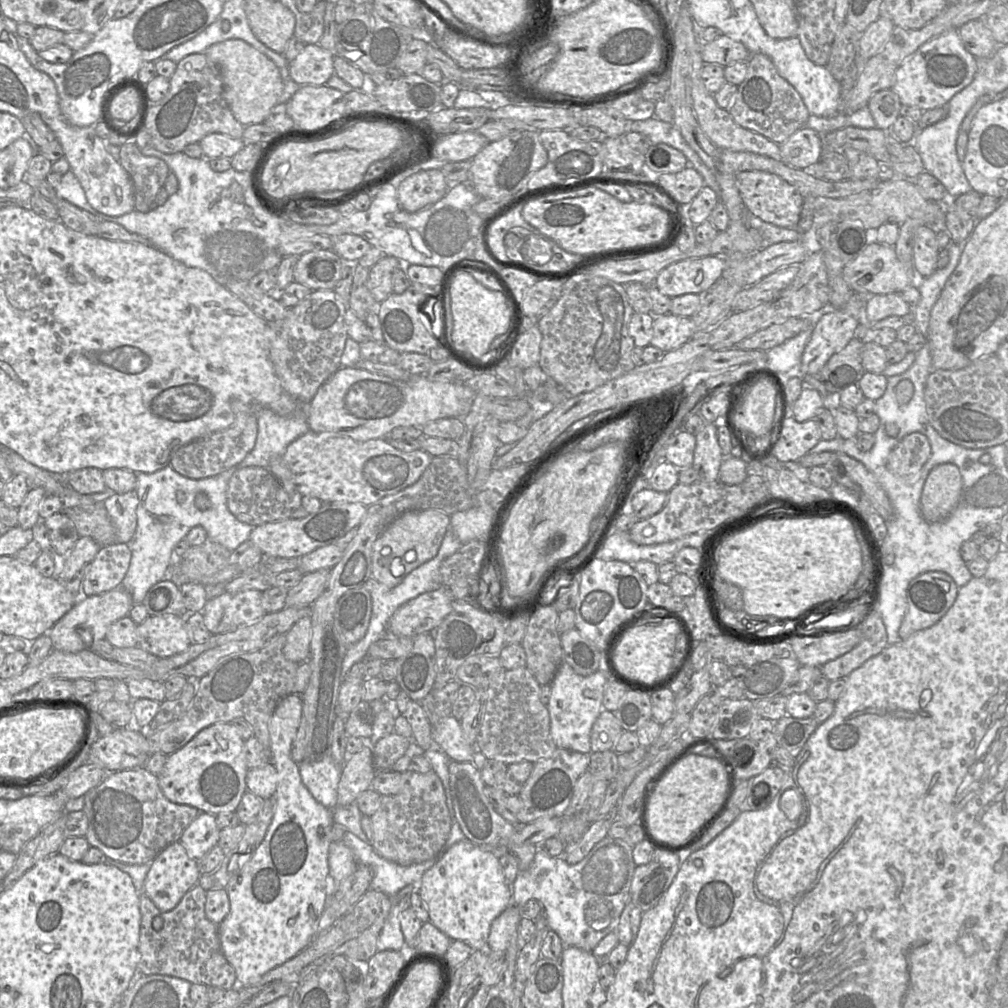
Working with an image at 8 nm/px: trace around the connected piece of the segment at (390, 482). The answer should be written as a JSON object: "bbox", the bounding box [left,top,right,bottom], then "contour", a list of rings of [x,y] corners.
{"bbox":[281,430,433,507],"contour":[[[312,430],[290,443],[281,457],[292,473],[296,491],[302,496],[316,497],[322,502],[361,503],[367,507],[414,484],[433,458],[422,449],[410,452],[398,450],[385,438],[356,441],[349,436]]]}

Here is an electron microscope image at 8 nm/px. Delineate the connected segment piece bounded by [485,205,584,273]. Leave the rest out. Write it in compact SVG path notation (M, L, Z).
M515 205L492 219L485 230L485 241L492 252L501 259L528 264L551 273L563 273L580 265L584 257L562 249L554 240L528 224L522 216L523 206Z

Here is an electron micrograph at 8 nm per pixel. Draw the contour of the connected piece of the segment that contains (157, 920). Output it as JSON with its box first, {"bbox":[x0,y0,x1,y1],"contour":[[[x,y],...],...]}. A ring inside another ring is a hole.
{"bbox":[139,884,237,990],"contour":[[[196,884],[174,909],[161,911],[146,894],[140,895],[139,975],[169,975],[224,990],[237,987],[235,970],[221,949],[218,925],[206,916],[206,896],[207,891]]]}

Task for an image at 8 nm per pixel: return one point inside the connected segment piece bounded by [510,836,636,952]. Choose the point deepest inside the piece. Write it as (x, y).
(582, 903)

